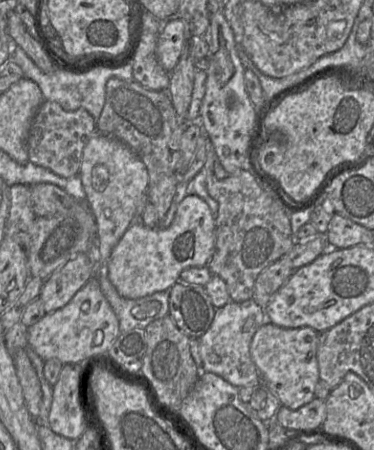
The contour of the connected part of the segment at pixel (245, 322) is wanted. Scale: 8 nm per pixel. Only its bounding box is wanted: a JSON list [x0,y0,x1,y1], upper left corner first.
[196,298,268,388]

